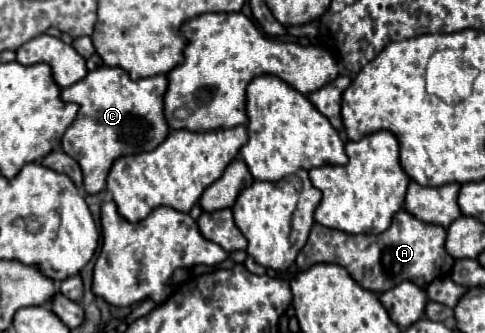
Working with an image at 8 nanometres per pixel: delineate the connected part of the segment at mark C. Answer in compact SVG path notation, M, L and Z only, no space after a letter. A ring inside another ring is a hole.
M101 66L89 72L81 82L61 90L63 102L79 104L75 122L61 138L61 148L81 166L87 194L97 194L105 188L109 168L117 156L135 154L137 150L153 150L153 146L169 134L161 114L161 94L165 94L165 86L167 78L163 74L131 80L121 68Z

